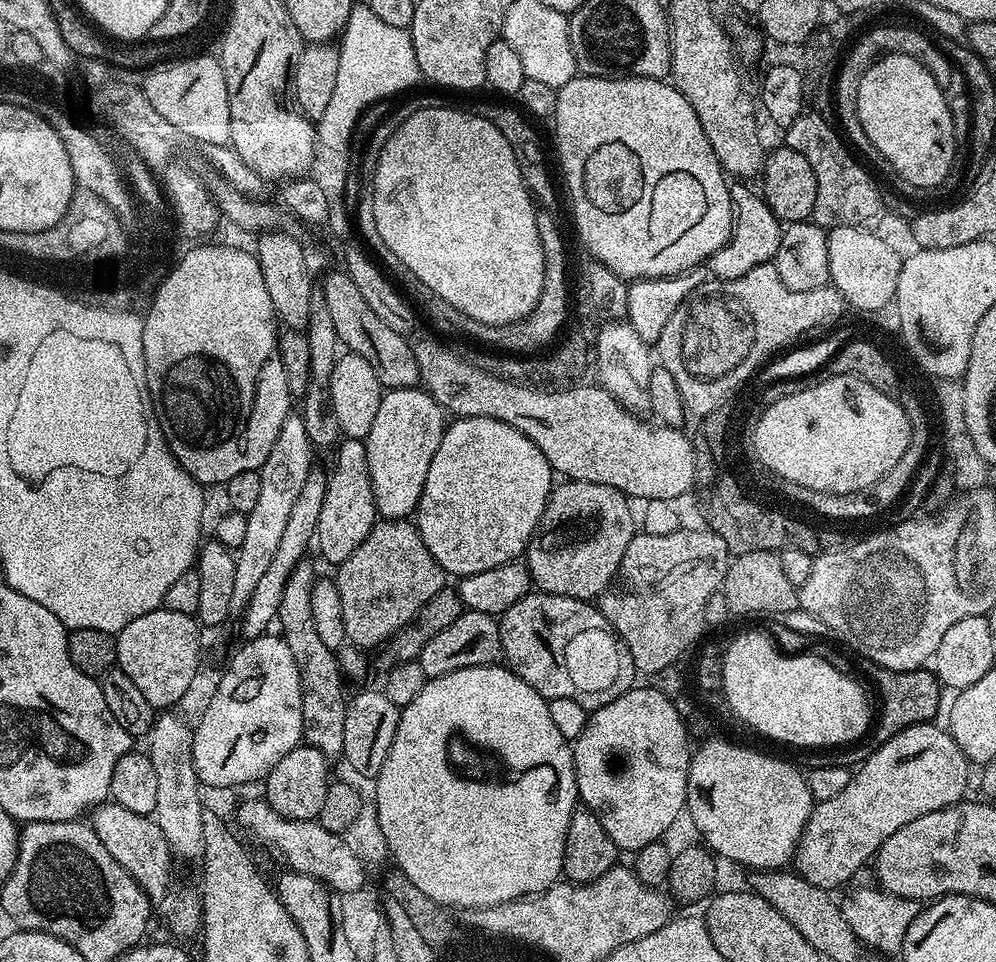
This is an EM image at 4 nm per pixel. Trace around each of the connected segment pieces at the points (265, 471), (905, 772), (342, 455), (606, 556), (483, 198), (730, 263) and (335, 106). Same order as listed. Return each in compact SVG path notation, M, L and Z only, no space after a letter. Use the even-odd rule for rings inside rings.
M289 414L286 422L282 422L282 430L278 430L278 438L274 438L274 450L266 454L266 462L259 468L260 487L258 502L254 510L246 513L246 538L242 538L242 546L235 549L236 569L234 570L234 598L233 609L243 610L254 588L269 569L274 560L282 534L285 533L286 522L289 521L290 510L302 492L304 483L310 477L314 449L310 438L306 434L304 419L300 414Z
M936 722L915 724L906 730L902 730L898 734L894 734L894 738L890 738L886 743L876 744L875 747L873 747L873 752L870 753L869 756L866 756L863 763L861 763L851 775L849 785L836 797L819 801L819 803L813 807L812 817L808 819L808 826L804 830L804 837L800 840L800 847L798 849L798 865L800 864L800 868L798 868L799 875L803 876L805 880L810 881L814 886L836 890L839 884L846 883L867 860L869 863L869 861L875 857L876 851L882 846L882 842L886 842L886 838L890 838L890 834L902 830L902 826L914 822L914 818L922 818L924 814L934 814L943 808L952 808L955 804L961 803L961 801L967 797L964 795L968 792L968 767L970 767L968 755L960 749L958 742L952 737L947 727L940 725L939 728L938 725L939 723Z
M345 439L335 451L336 466L332 477L326 480L325 496L322 498L321 513L318 514L314 544L320 547L320 552L332 563L339 566L362 546L366 534L376 525L378 513L376 510L376 490L372 487L368 455L364 440Z
M569 479L560 483L549 494L536 533L528 542L526 567L533 585L539 591L592 602L603 597L617 579L620 563L624 561L624 551L634 535L632 508L628 505L631 503L624 493L605 484Z
M420 108L415 109L411 115L412 124L401 119L399 124L404 127L404 132L400 132L400 136L392 140L392 144L382 144L376 158L376 167L371 173L373 176L370 202L374 206L374 219L383 242L394 252L402 265L408 267L426 286L430 286L434 294L445 299L450 306L456 307L462 314L468 315L478 323L488 324L497 329L523 320L535 310L539 296L543 292L544 262L542 242L539 241L536 221L538 208L534 203L532 193L524 185L524 176L520 173L520 167L514 158L514 150L510 150L510 142L506 142L502 130L498 130L494 122L490 122L482 114L476 113L475 116L474 113L463 112L460 108ZM471 220L477 232L477 236L472 240L476 248L468 249L464 248L464 235L468 232L468 223Z
M736 182L730 188L735 204L732 234L728 237L728 241L706 261L707 271L718 280L736 278L746 274L746 270L754 270L754 266L773 263L778 242L784 233L780 217L772 211L763 195L752 196L751 190L744 184L747 183Z
M360 2L353 7L339 41L338 51L338 82L326 106L326 114L322 114L315 125L316 135L321 135L327 145L331 146L343 146L345 140L354 140L356 119L367 110L367 100L376 104L395 92L404 92L414 87L422 80L411 31L382 22L374 15L374 10L368 8L367 3Z

